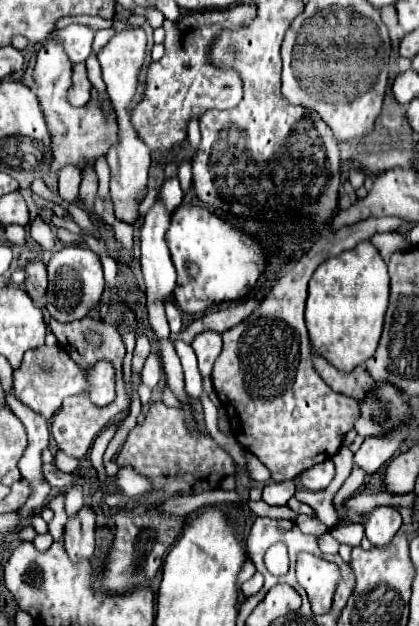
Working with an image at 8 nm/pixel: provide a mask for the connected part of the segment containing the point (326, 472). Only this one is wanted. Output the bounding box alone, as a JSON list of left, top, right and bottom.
[301,460,335,490]

